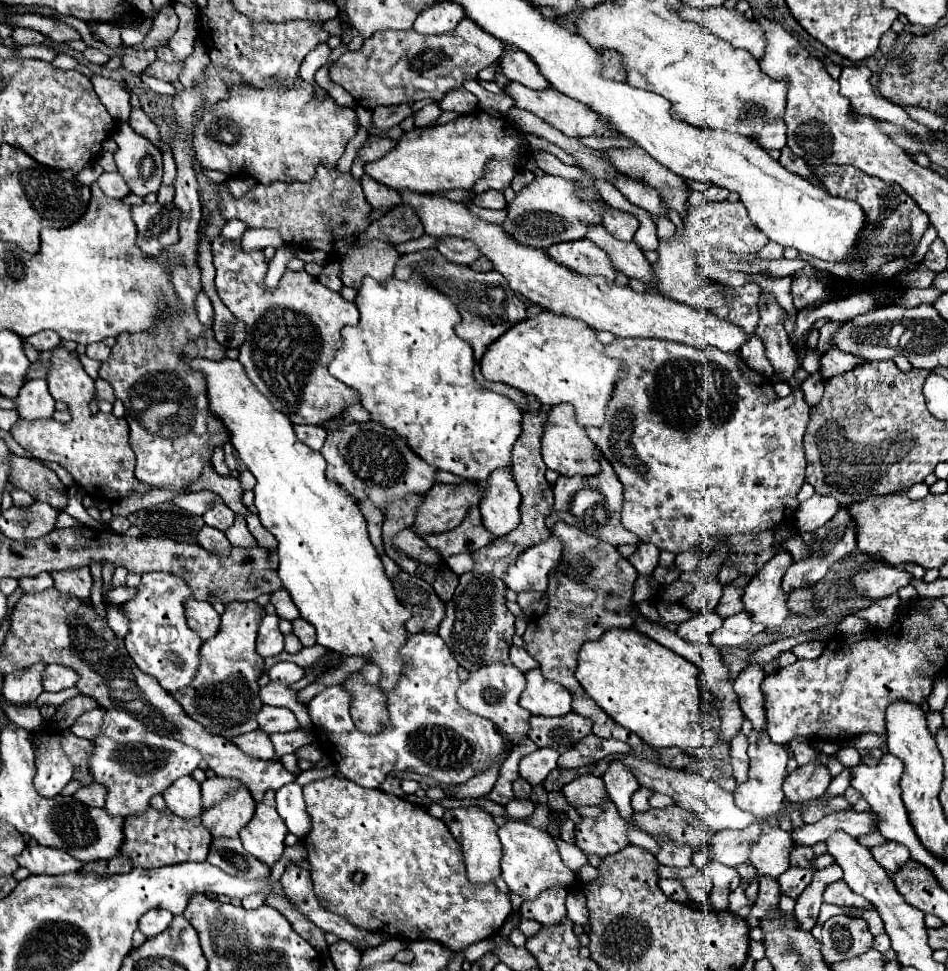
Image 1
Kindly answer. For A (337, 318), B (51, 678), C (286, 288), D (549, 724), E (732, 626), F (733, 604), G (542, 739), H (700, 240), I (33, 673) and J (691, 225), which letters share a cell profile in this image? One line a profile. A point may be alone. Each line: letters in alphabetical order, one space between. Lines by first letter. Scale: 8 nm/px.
A C
B
D G
E
F
H J
I

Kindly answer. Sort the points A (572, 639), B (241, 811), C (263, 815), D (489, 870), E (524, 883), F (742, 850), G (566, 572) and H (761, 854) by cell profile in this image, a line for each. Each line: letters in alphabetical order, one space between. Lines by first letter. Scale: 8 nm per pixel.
A G
B
C
D
E
F
H

